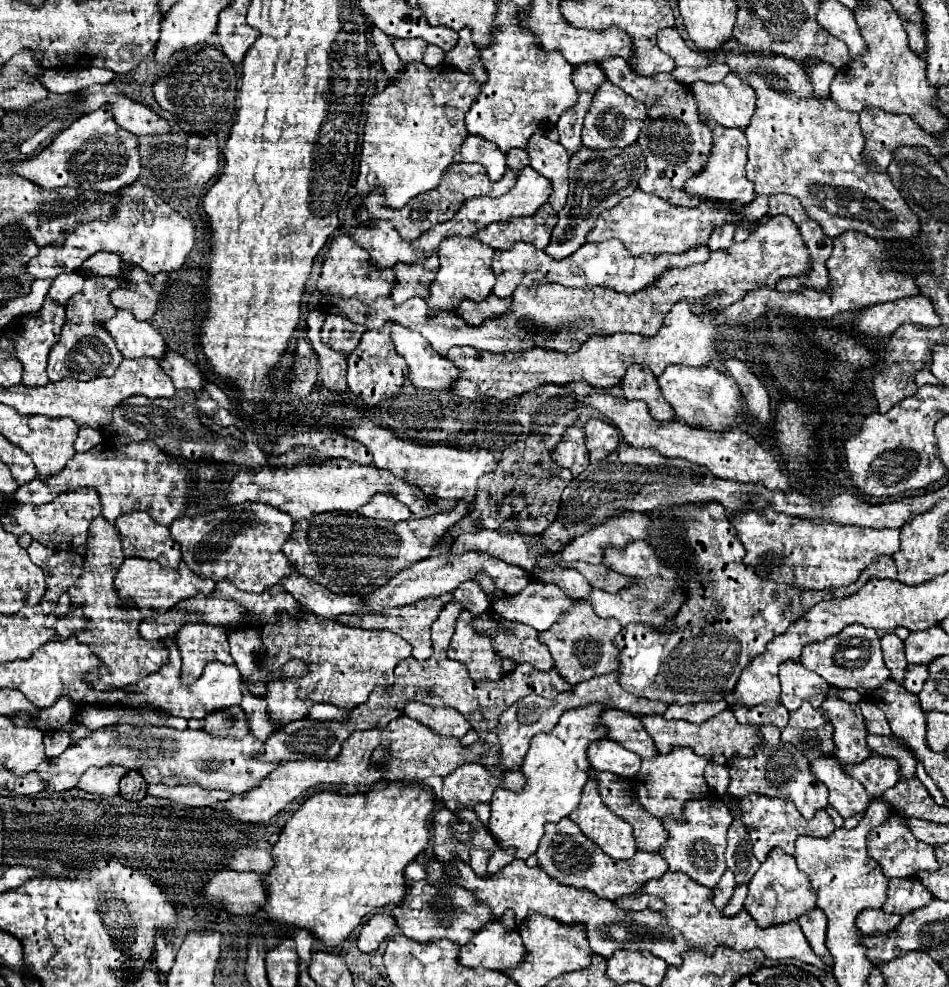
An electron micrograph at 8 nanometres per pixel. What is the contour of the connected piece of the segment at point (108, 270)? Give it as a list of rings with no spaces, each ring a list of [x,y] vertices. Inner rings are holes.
[[[97,252],[95,256],[87,258],[83,270],[95,276],[119,276],[123,260],[113,252]]]

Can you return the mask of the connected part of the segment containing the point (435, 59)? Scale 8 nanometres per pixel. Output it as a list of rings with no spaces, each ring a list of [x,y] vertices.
[[[429,48],[425,52],[423,64],[427,64],[427,66],[439,66],[443,62],[443,58],[445,58],[445,52],[441,48]]]

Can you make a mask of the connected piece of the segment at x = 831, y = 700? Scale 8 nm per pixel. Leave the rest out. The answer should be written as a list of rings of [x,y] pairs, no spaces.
[[[829,686],[829,692],[821,706],[825,720],[829,720],[835,728],[833,732],[835,756],[839,758],[839,762],[845,762],[845,764],[863,762],[865,758],[871,756],[865,744],[865,736],[867,736],[865,720],[859,712],[859,706],[847,704],[837,696],[837,692],[839,690],[835,686]]]

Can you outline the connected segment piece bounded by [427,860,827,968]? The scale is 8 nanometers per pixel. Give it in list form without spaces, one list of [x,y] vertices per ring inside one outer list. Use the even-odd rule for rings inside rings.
[[[435,860],[429,862],[429,866],[427,866],[427,880],[429,882],[431,880],[433,882],[447,880],[451,884],[459,884],[467,890],[473,890],[477,894],[477,898],[481,898],[481,902],[485,900],[491,906],[495,918],[499,918],[505,910],[513,910],[517,914],[519,924],[529,914],[551,916],[551,918],[557,918],[559,922],[565,922],[565,924],[581,922],[589,930],[589,942],[593,946],[593,952],[603,956],[603,958],[613,956],[615,950],[625,950],[625,948],[651,950],[651,946],[653,946],[653,954],[657,954],[661,958],[669,958],[667,960],[669,964],[679,966],[683,962],[681,956],[687,950],[699,948],[711,956],[719,946],[729,946],[729,948],[739,950],[739,952],[759,948],[765,952],[767,960],[797,958],[805,964],[813,964],[817,968],[827,968],[825,964],[821,964],[821,958],[817,958],[817,954],[813,954],[809,942],[805,940],[805,936],[803,936],[803,932],[795,920],[791,920],[787,924],[775,924],[769,928],[761,928],[755,922],[755,918],[751,914],[747,914],[745,908],[735,916],[725,916],[713,904],[713,890],[693,882],[691,878],[687,878],[681,872],[667,872],[659,880],[651,880],[637,890],[637,894],[653,894],[653,896],[661,898],[665,902],[665,910],[629,912],[629,910],[619,908],[613,900],[603,900],[593,892],[561,886],[539,866],[529,868],[525,864],[525,860],[513,860],[501,872],[497,872],[495,876],[487,876],[487,878],[477,876],[469,864],[461,864],[459,860],[455,860],[455,864],[459,868],[459,880],[451,878],[445,872],[445,868],[441,864],[437,864]]]

